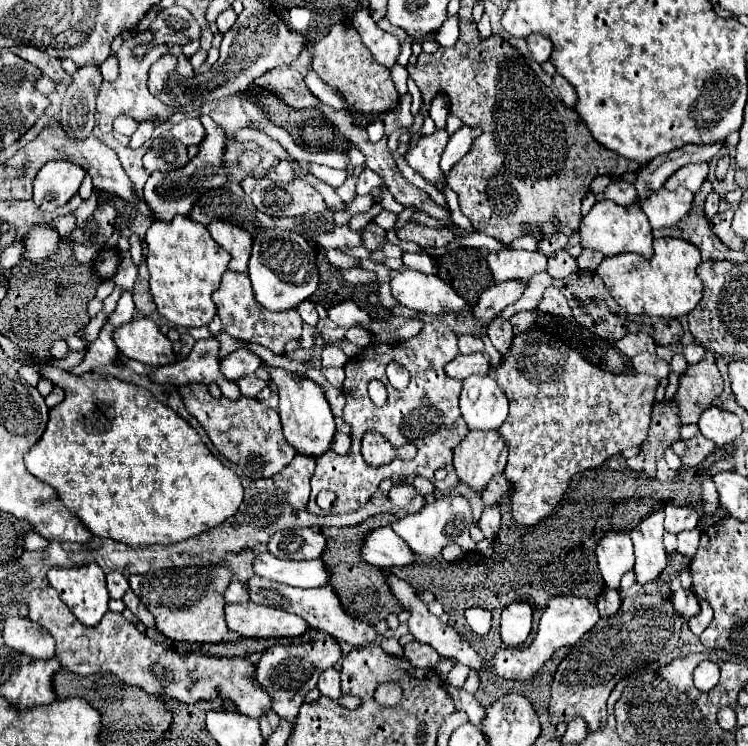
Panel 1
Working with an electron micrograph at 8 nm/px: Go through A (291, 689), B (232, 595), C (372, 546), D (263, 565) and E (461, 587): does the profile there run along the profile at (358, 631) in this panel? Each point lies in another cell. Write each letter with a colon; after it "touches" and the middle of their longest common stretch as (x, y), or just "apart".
A: touches (329, 635)
B: touches (247, 590)
C: apart
D: touches (289, 585)
E: apart

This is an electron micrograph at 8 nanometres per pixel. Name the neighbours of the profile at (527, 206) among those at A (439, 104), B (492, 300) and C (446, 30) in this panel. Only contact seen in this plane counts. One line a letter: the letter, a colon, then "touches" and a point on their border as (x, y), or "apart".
A: touches (437, 96)
B: apart
C: touches (457, 38)

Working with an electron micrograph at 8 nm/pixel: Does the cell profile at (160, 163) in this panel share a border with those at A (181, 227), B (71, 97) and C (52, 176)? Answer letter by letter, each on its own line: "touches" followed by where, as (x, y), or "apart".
A: apart
B: apart
C: apart

